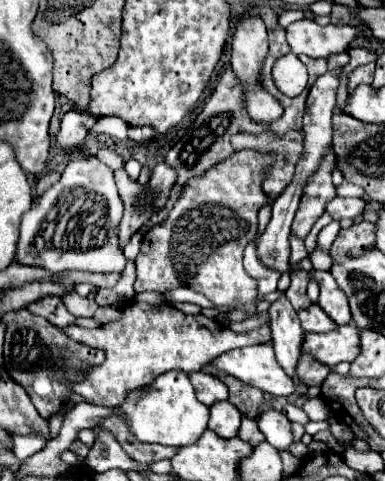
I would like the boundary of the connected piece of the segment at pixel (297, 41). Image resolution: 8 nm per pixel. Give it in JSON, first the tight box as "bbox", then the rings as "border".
{"bbox":[287,18,357,58],"border":[[[303,18],[287,28],[287,42],[293,54],[305,54],[311,58],[327,58],[333,52],[343,52],[351,40],[357,36],[351,26],[325,26],[321,28],[317,22]]]}

